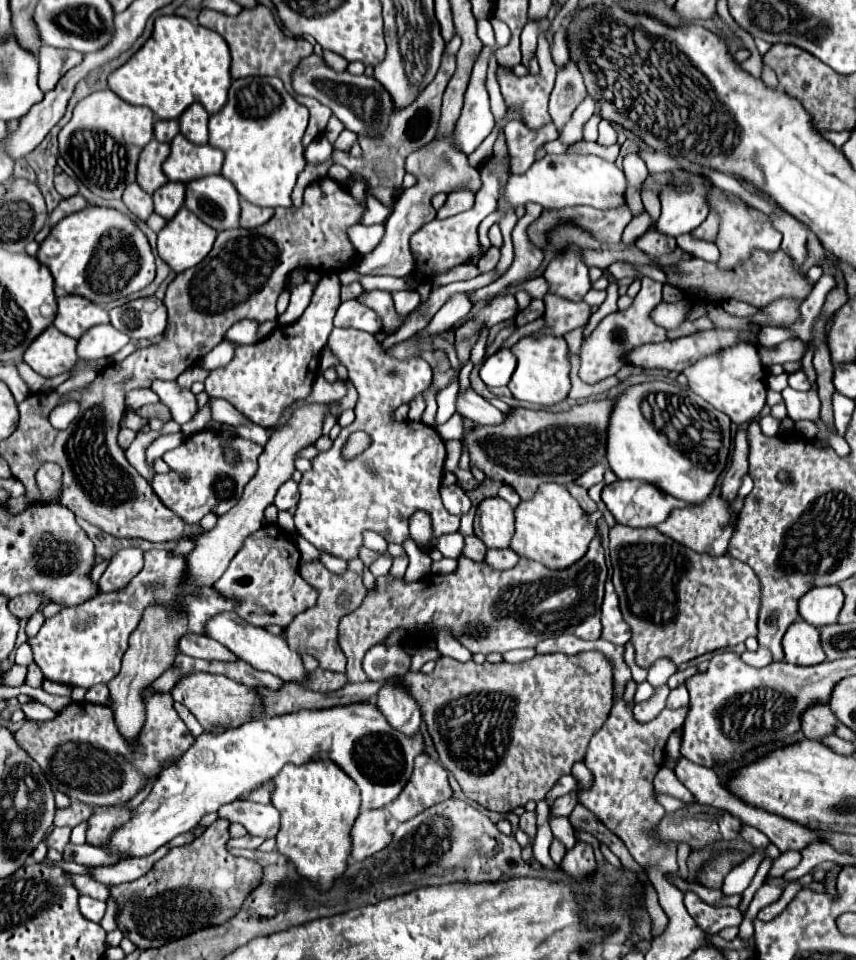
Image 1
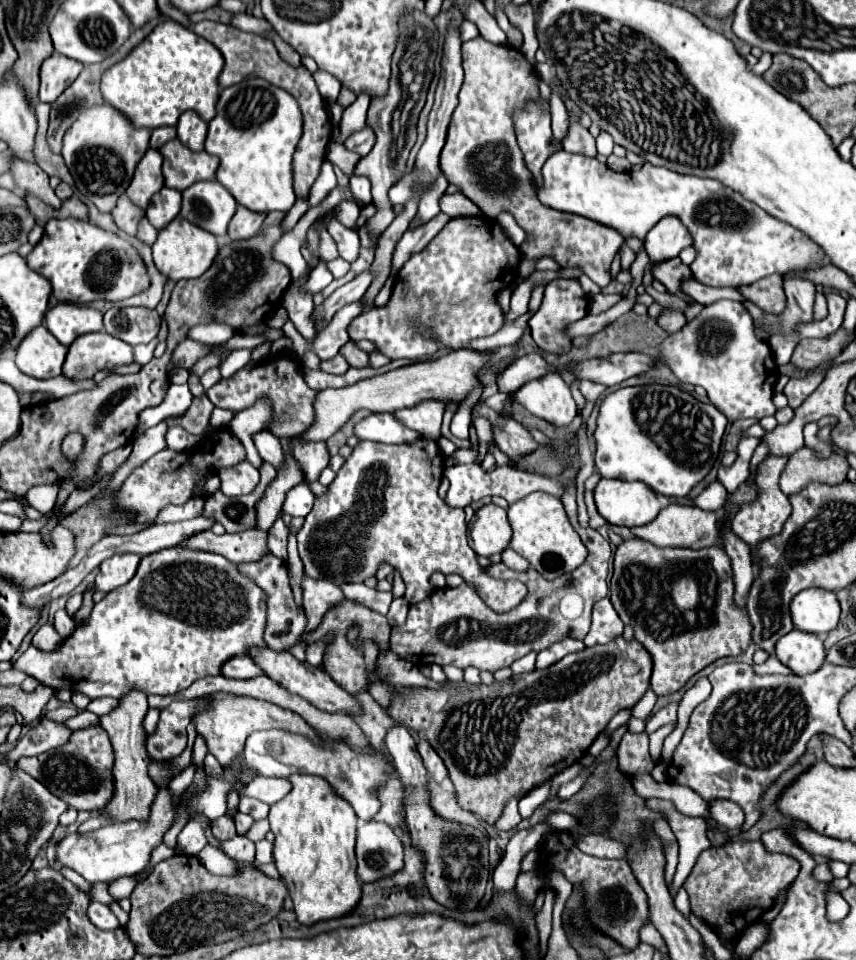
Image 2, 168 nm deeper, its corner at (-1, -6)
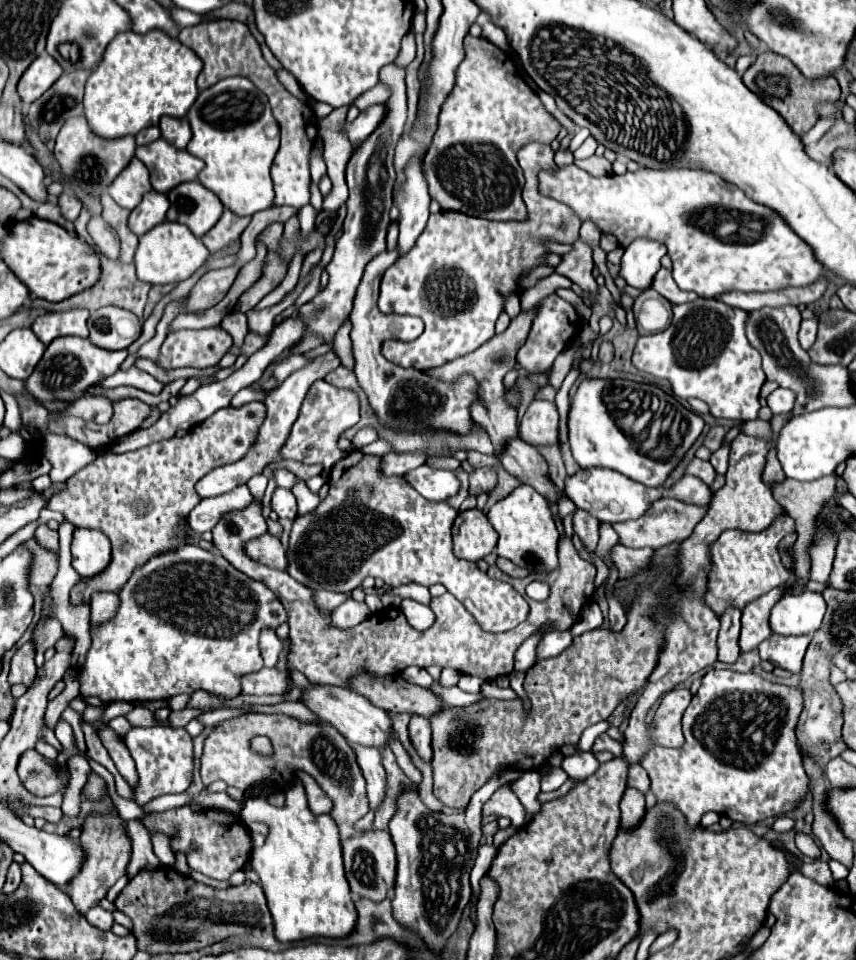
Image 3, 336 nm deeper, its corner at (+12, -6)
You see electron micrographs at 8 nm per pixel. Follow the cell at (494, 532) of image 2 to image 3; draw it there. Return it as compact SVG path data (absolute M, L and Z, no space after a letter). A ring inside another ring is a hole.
M478 508L458 514L452 526L454 554L470 562L478 562L496 548L496 530L486 514Z

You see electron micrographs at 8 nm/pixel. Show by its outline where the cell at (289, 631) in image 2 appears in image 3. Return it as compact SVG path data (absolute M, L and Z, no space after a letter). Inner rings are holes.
M266 628L260 634L260 650L262 650L262 658L264 658L264 666L266 668L276 668L278 664L278 656L282 650L282 642L278 640L276 632Z

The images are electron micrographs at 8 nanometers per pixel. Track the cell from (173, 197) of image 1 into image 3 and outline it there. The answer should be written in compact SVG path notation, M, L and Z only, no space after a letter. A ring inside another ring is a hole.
M152 190L148 192L142 202L130 212L130 220L128 220L128 226L130 230L136 234L136 236L142 236L146 234L146 230L154 228L156 224L164 222L166 218L166 212L168 212L168 200L164 194Z

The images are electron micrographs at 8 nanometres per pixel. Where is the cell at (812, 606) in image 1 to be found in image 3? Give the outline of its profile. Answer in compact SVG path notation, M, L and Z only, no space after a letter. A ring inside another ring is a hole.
M820 592L786 594L770 612L770 626L774 634L814 634L826 612L826 602Z

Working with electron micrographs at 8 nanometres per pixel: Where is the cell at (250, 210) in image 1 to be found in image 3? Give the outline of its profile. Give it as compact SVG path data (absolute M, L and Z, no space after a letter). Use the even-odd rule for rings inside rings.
M224 210L222 218L216 222L216 226L210 228L200 240L206 244L206 248L210 252L220 252L240 238L240 234L248 226L248 222L250 222L250 218L242 218L230 210Z

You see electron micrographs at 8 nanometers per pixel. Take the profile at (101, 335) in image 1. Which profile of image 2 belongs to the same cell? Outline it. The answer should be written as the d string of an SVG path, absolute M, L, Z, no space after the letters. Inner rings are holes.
M93 332L91 336L79 336L79 340L71 344L63 374L67 378L93 378L93 374L103 368L129 362L133 362L133 348L127 342L107 332Z

